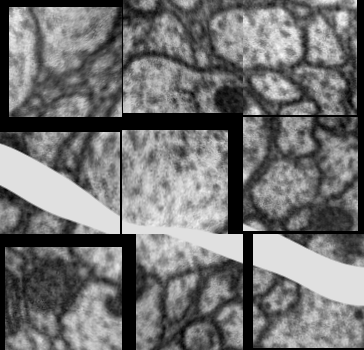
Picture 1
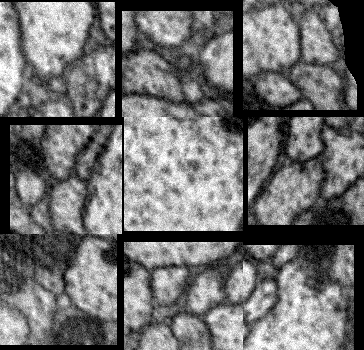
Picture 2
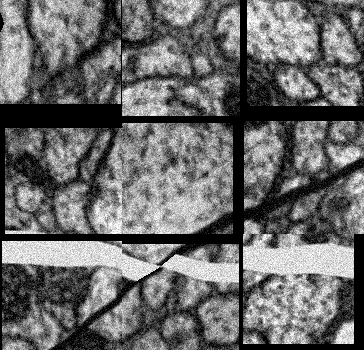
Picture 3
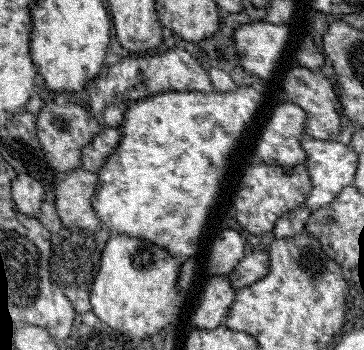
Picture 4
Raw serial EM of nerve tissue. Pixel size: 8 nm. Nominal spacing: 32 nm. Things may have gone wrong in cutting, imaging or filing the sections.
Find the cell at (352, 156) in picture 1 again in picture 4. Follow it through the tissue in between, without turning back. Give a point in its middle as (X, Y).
(333, 165)

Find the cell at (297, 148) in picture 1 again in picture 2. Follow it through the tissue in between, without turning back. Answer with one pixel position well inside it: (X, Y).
(307, 123)

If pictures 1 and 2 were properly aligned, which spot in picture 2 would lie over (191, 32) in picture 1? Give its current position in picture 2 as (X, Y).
(178, 66)

